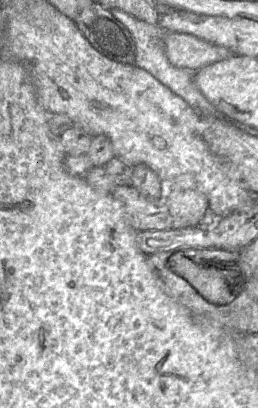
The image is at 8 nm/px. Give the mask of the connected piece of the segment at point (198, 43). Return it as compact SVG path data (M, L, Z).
M167 33L164 37L164 49L173 66L192 70L199 70L233 55L225 47L181 33Z

